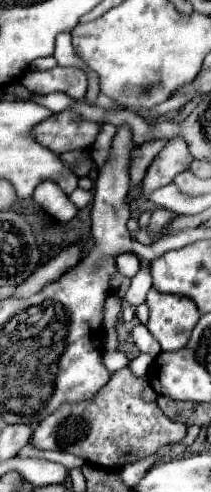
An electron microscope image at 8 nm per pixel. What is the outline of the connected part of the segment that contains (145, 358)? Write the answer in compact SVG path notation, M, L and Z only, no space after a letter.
M139 353L139 357L129 363L129 367L131 367L131 371L135 375L141 375L143 377L147 373L147 367L151 365L151 361L153 361L153 357L149 353Z

